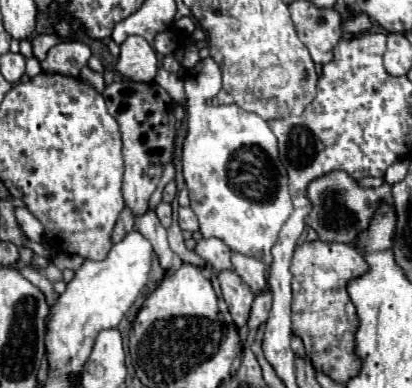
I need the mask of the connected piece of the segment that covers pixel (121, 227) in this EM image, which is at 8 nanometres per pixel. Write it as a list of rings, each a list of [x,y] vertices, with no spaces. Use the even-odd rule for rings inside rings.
[[[123,208],[123,212],[119,214],[119,220],[115,224],[115,230],[113,230],[113,242],[119,242],[123,240],[123,236],[127,232],[131,232],[135,228],[135,214],[131,212],[131,208]]]

